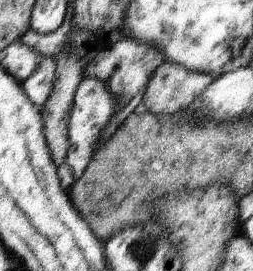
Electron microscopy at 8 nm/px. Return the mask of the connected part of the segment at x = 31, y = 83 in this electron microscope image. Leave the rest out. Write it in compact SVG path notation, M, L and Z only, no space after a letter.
M43 57L38 66L38 70L30 79L21 82L27 97L41 110L45 102L51 98L51 90L55 81L55 59L53 57Z

